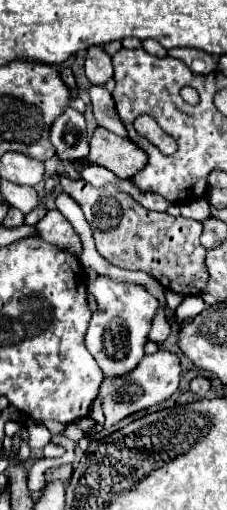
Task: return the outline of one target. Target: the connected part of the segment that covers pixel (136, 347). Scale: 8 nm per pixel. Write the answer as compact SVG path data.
M96 275L92 281L88 281L88 293L96 297L100 311L92 315L86 331L86 347L98 361L104 375L124 375L144 357L146 335L160 303L142 285L118 283L108 275Z

